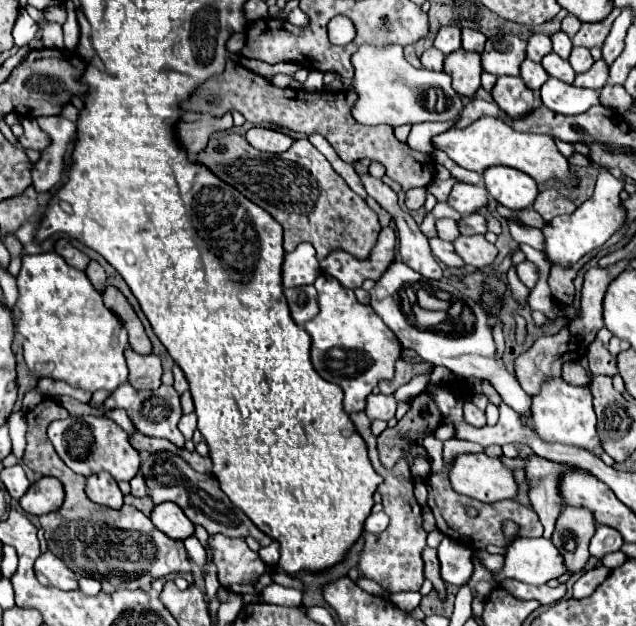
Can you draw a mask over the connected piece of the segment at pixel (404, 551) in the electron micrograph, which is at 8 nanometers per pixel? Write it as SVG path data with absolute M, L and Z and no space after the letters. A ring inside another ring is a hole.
M353 413L351 421L359 435L365 439L369 449L369 459L373 463L373 469L383 477L383 483L377 487L377 491L383 497L383 511L389 515L389 527L379 535L365 535L365 545L359 555L359 573L375 583L379 583L389 593L401 593L401 591L419 591L423 585L423 559L421 551L425 549L425 537L427 533L421 527L421 505L417 503L413 495L413 477L409 471L409 463L401 459L393 469L385 469L379 463L379 455L375 449L375 435L369 427L369 417L361 413Z

